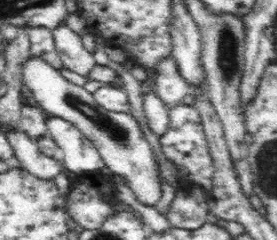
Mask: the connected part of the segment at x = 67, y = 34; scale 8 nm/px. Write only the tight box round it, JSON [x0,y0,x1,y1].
[51,24,96,79]

